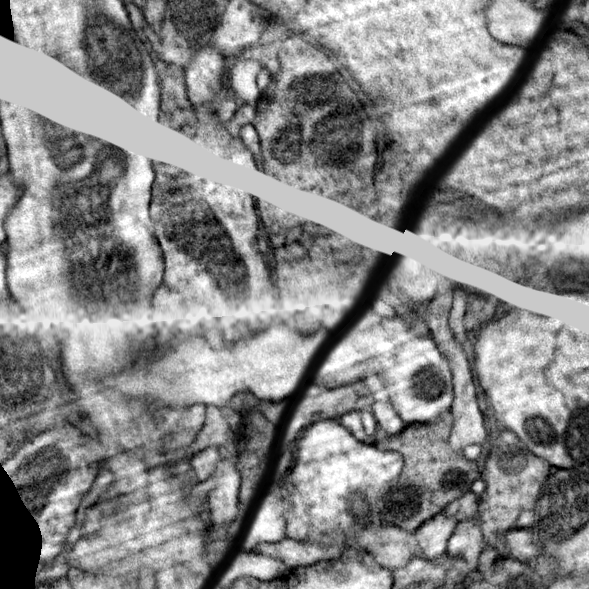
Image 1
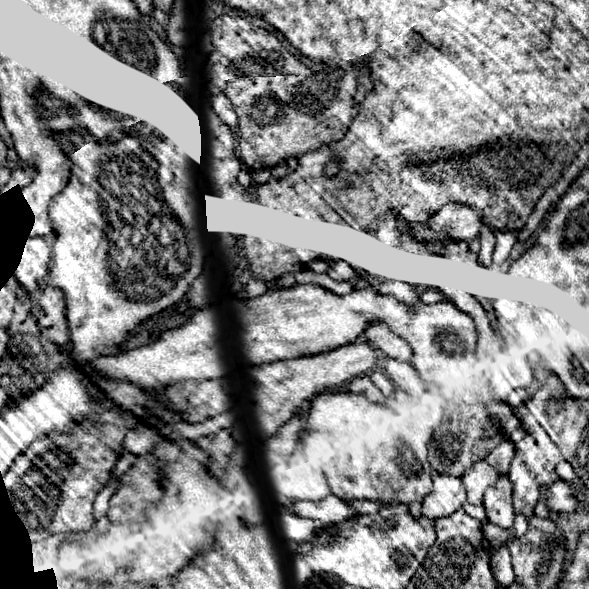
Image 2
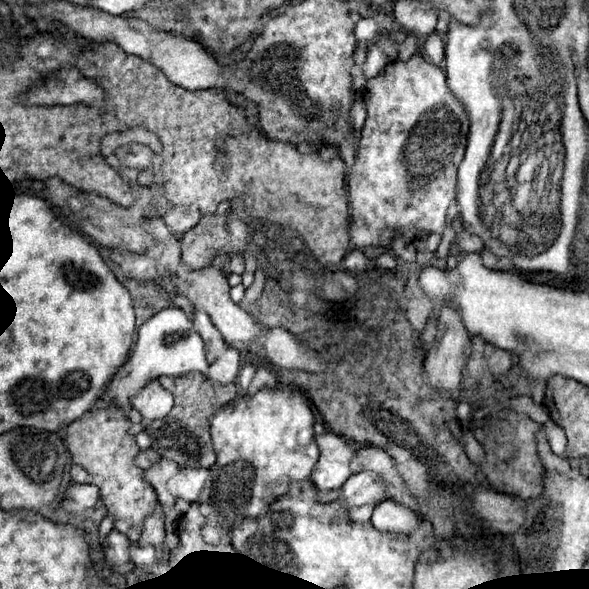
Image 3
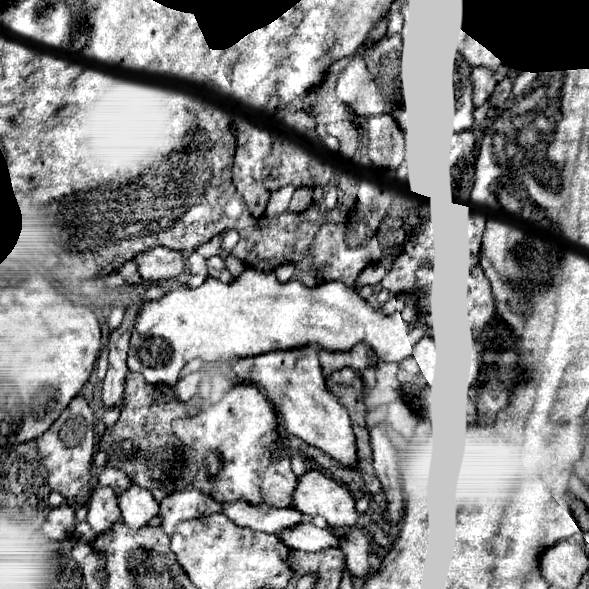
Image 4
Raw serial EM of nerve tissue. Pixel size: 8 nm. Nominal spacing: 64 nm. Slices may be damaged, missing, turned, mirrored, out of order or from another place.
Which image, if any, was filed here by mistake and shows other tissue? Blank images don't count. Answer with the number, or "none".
none

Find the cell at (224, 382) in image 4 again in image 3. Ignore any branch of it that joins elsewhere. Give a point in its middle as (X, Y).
(263, 380)

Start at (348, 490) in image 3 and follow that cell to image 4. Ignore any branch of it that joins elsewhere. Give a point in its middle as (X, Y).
(260, 518)

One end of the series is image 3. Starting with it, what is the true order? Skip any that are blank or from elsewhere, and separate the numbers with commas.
3, 2, 1, 4

